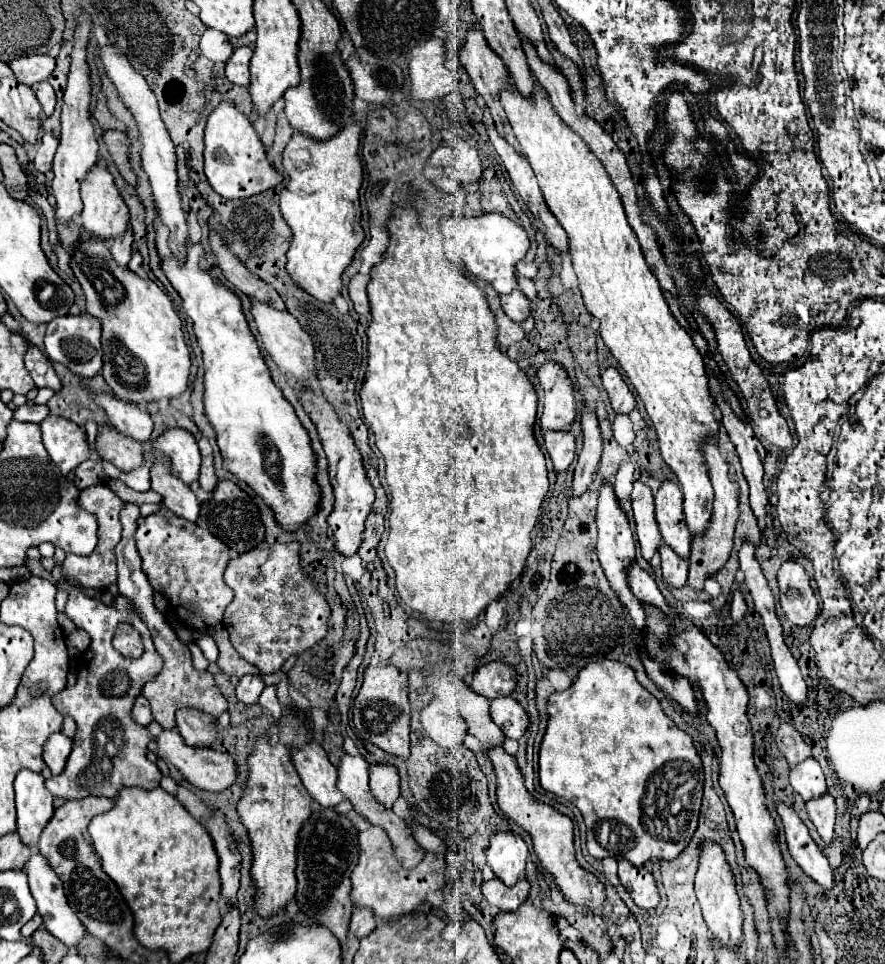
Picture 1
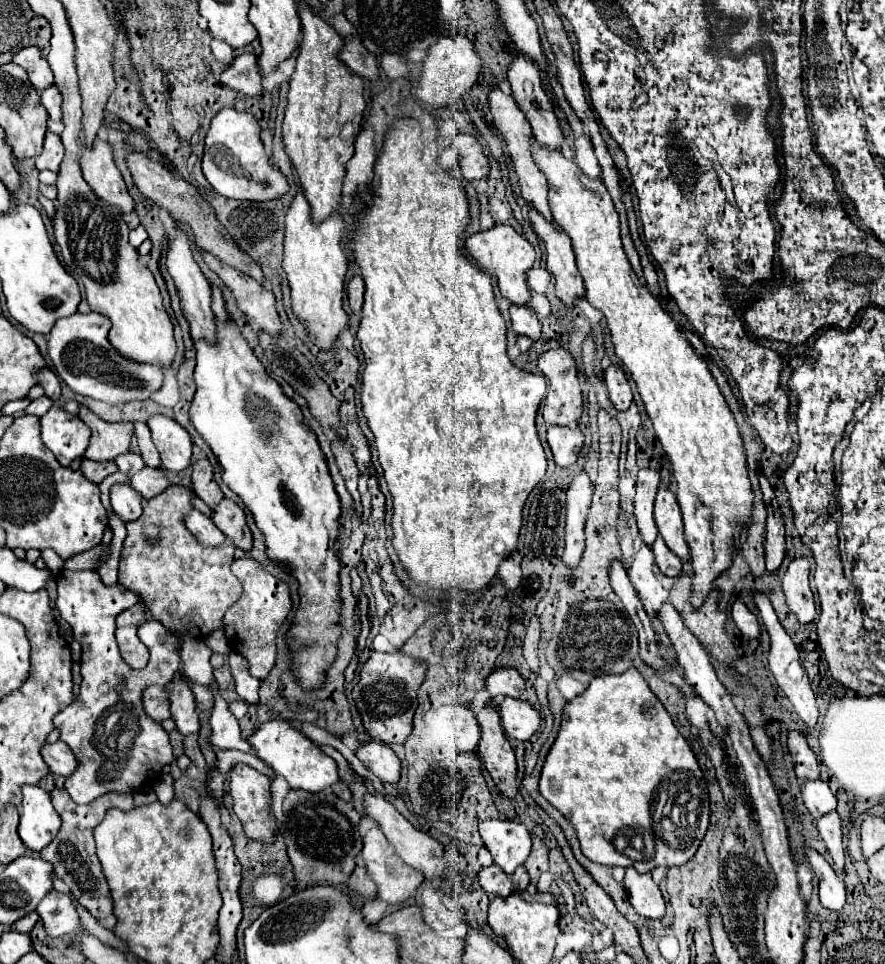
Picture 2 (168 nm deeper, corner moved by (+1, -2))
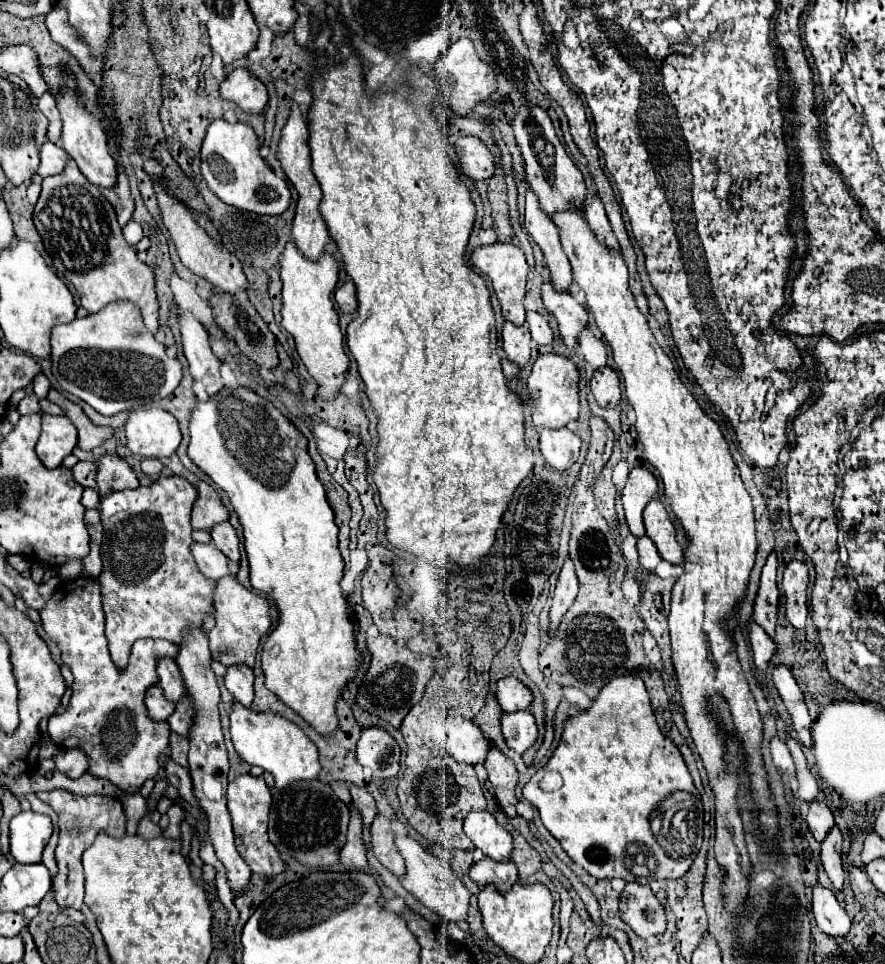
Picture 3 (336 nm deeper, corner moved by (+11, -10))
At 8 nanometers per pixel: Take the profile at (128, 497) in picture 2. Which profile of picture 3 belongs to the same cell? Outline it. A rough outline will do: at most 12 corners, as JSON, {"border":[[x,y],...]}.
{"border":[[118,454],[98,460],[98,494],[138,488],[138,476]]}

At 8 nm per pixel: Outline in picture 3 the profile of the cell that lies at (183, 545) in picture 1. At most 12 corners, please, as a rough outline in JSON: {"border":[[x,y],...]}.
{"border":[[180,476],[100,498],[106,638],[180,644],[214,614]]}

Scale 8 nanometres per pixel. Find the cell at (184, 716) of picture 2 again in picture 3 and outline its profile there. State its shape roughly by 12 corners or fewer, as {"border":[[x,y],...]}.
{"border":[[160,658],[158,676],[166,698],[184,696],[182,674],[172,658]]}

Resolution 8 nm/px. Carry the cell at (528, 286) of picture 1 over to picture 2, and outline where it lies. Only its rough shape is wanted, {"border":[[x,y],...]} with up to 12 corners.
{"border":[[532,292],[530,306],[540,318],[550,316],[550,304],[544,294]]}

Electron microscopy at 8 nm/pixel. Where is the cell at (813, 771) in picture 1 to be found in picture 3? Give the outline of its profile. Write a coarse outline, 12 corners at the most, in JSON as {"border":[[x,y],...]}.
{"border":[[812,802],[806,822],[812,836],[822,842],[834,826],[824,802]]}

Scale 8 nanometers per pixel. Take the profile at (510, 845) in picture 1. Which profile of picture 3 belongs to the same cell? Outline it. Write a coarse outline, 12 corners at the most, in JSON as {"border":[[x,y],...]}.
{"border":[[488,810],[464,818],[464,834],[486,856],[506,862],[512,836]]}

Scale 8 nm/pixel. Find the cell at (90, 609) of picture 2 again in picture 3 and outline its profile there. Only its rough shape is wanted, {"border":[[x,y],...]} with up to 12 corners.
{"border":[[60,584],[40,612],[74,674],[48,722],[60,748],[140,792],[168,722],[146,714],[172,642],[134,642],[116,668],[100,584]]}

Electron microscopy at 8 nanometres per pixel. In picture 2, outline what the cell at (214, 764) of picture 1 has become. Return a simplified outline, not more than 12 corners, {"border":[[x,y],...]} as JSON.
{"border":[[234,764],[230,796],[244,832],[272,842],[270,780]]}

